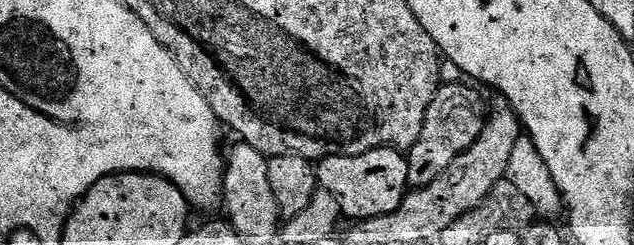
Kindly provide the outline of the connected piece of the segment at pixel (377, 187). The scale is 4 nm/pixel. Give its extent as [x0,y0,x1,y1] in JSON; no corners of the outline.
[316,147,409,221]

